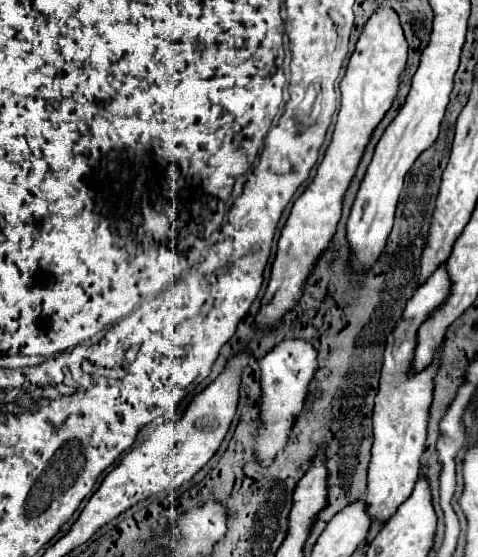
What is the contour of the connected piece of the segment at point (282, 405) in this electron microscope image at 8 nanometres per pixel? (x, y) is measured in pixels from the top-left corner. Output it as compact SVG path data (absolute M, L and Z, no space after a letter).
M283 340L277 348L273 348L263 360L261 360L261 388L263 388L263 398L261 398L261 426L263 432L255 440L255 454L259 462L269 466L279 452L279 448L285 444L289 430L293 426L295 414L301 412L305 396L307 396L307 386L317 370L317 350L303 340Z

